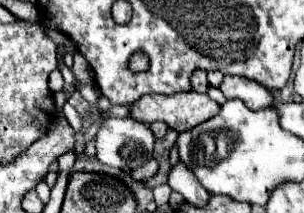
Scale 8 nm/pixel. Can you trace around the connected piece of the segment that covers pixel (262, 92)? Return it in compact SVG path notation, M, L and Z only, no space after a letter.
M224 76L220 90L226 98L242 100L250 110L272 106L272 94L258 82L242 78L242 76Z

